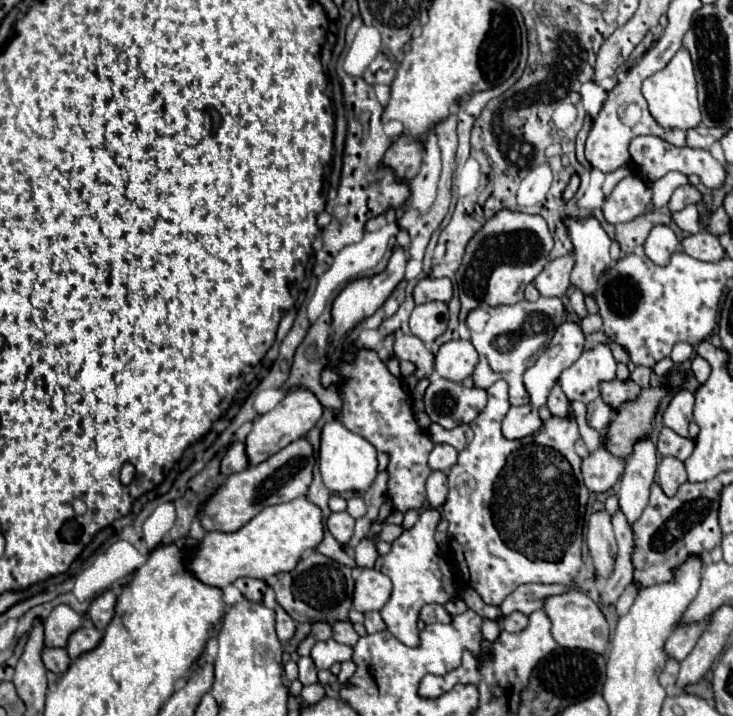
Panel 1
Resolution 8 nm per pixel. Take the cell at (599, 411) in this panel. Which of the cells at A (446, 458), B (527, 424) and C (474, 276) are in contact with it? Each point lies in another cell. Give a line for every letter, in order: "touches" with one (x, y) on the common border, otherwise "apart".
A: apart
B: apart
C: apart

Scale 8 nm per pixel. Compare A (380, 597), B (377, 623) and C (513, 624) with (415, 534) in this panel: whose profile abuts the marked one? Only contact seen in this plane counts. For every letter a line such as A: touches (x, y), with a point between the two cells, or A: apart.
A: touches (391, 583)
B: touches (383, 619)
C: apart

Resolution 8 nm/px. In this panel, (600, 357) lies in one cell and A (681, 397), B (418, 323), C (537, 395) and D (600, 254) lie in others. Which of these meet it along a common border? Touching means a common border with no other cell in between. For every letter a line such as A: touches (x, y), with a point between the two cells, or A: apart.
A: apart
B: apart
C: touches (571, 364)
D: apart

